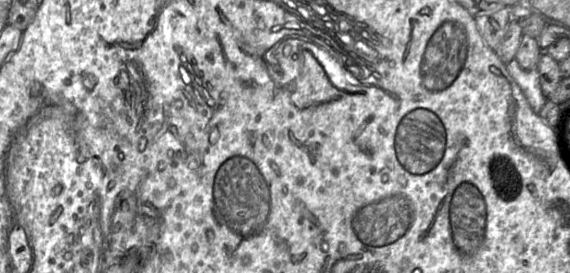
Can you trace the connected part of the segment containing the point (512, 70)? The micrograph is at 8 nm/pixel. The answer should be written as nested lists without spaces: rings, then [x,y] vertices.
[[[514,58],[507,65],[507,70],[519,85],[528,103],[536,114],[539,114],[548,101],[542,92],[538,69],[525,70]]]

